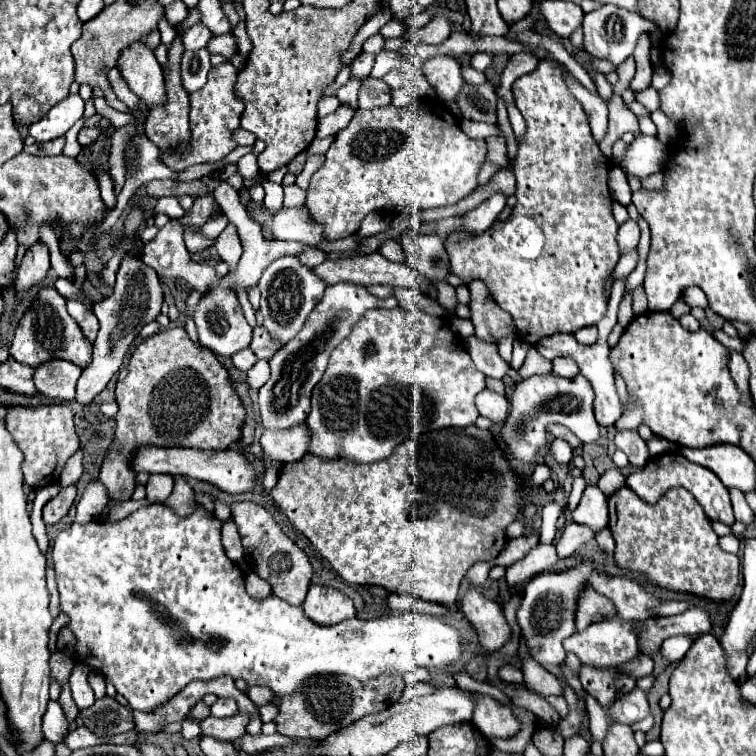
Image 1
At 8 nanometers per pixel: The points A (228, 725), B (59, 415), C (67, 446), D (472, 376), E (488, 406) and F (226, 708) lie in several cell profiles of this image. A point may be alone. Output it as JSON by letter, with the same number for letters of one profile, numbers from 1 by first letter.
{"A":1,"B":2,"C":2,"D":3,"E":4,"F":5}

